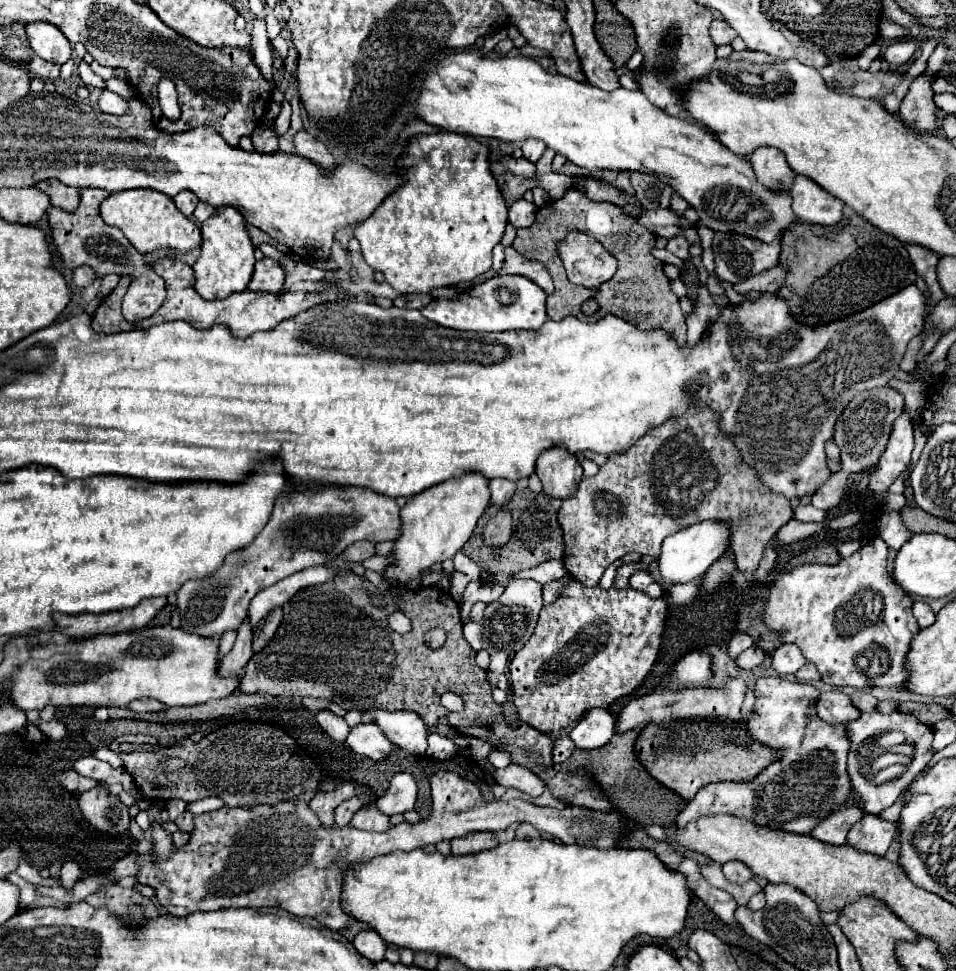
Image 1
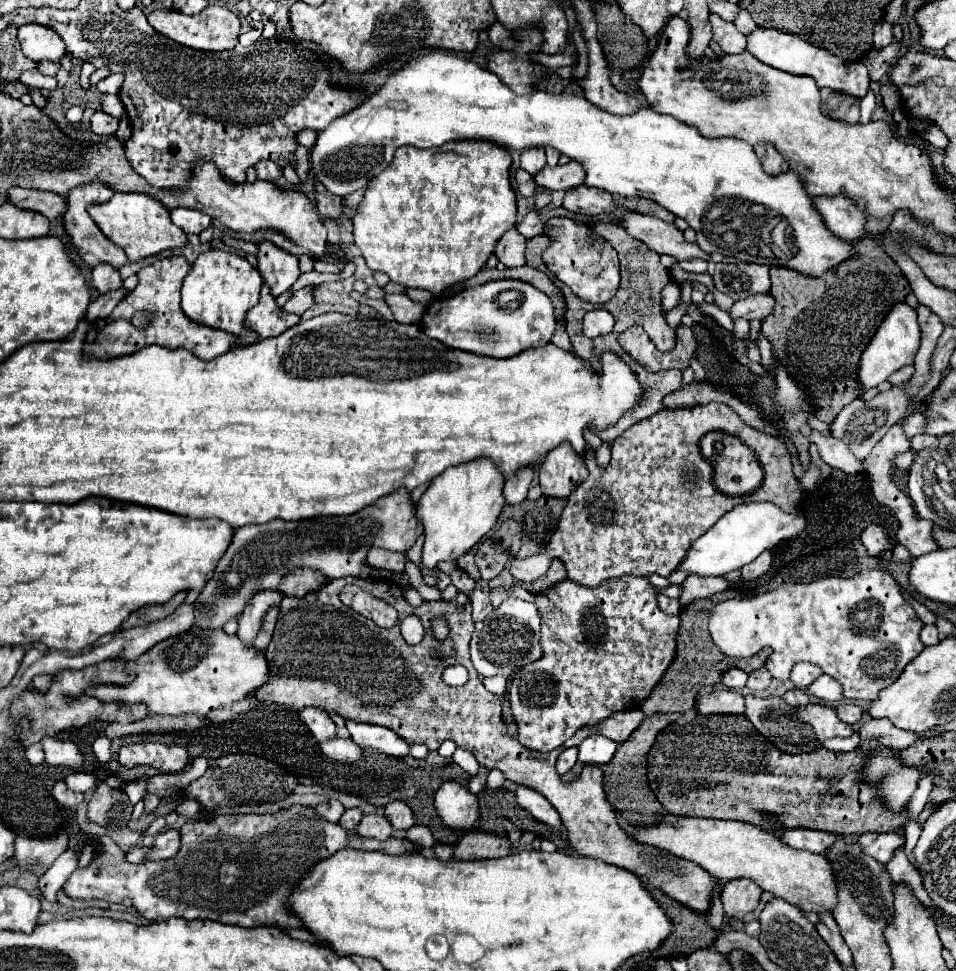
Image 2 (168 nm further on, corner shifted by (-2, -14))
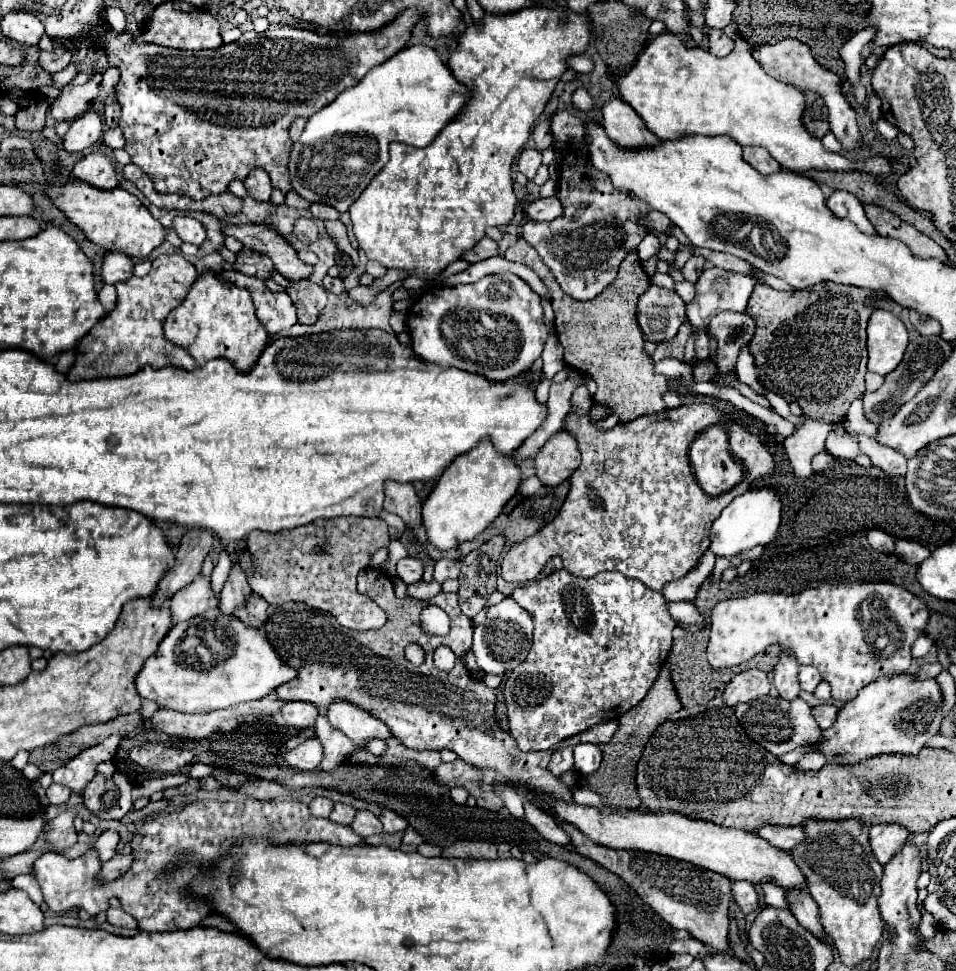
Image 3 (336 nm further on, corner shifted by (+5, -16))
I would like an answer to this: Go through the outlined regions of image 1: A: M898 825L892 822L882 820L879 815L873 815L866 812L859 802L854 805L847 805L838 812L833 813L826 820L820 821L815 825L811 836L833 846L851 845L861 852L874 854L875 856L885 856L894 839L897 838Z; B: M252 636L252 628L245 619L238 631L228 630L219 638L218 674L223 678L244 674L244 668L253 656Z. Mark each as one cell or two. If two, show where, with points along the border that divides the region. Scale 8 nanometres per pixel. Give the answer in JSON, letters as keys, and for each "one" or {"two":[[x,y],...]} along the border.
{"A":{"two":[[867,813],[848,830],[846,836],[847,843]]},"B":{"two":[[236,631],[232,647],[219,661]]}}

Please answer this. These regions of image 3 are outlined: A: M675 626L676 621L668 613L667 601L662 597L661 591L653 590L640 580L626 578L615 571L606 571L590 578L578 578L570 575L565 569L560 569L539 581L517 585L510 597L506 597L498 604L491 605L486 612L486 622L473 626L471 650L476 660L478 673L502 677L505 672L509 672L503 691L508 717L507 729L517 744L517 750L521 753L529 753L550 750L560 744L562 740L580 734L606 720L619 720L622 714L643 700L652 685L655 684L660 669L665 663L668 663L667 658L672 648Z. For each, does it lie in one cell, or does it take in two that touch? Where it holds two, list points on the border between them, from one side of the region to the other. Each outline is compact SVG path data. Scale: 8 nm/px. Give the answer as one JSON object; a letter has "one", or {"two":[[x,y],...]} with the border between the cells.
{"A":{"two":[[510,597],[530,615],[532,620],[532,636],[526,657],[509,672]]}}

